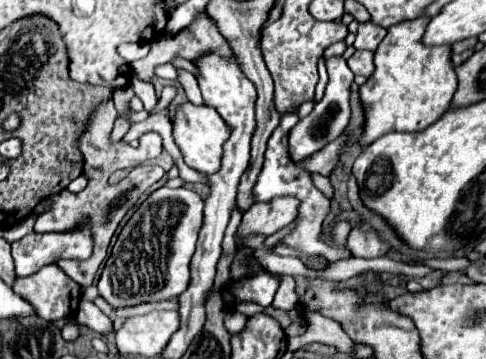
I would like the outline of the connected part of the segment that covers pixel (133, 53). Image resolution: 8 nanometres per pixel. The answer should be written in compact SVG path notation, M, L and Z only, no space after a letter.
M146 42L146 45L141 43L124 43L118 47L118 53L131 64L132 62L143 58L150 51L150 44Z

